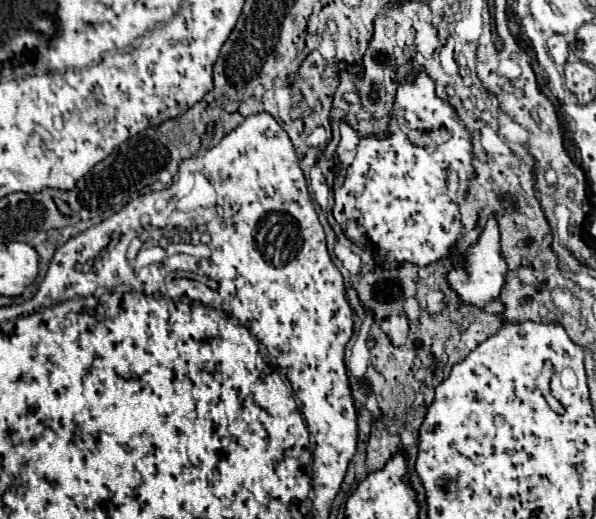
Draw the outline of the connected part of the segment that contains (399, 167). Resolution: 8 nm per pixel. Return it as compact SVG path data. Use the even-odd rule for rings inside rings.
M417 71L409 83L401 83L397 87L397 97L389 115L387 131L389 137L385 139L377 139L375 135L363 137L349 123L341 121L341 141L335 157L339 163L339 155L353 155L353 161L347 165L345 177L337 177L333 181L333 215L337 223L343 227L343 231L351 221L357 223L367 241L365 245L373 249L377 269L399 269L405 263L423 267L441 259L453 259L455 241L463 231L459 203L467 197L469 183L471 179L475 179L473 145L467 127L459 123L455 109L447 101L437 97L435 81L425 71ZM429 131L441 131L441 141L427 141L423 133Z

